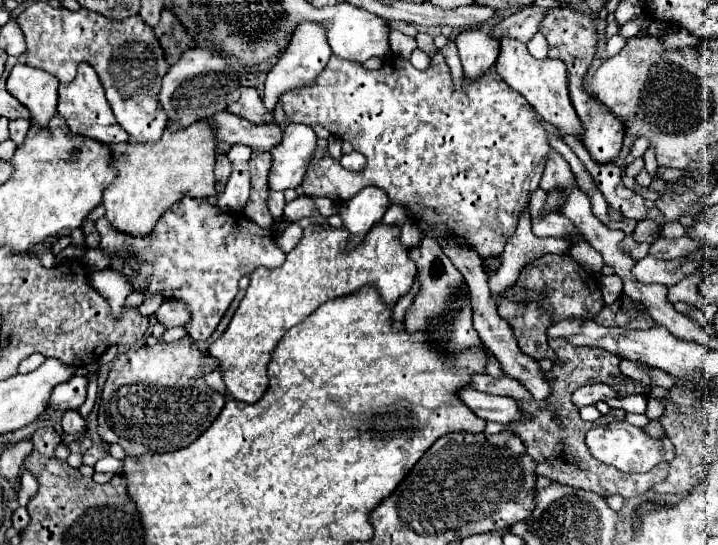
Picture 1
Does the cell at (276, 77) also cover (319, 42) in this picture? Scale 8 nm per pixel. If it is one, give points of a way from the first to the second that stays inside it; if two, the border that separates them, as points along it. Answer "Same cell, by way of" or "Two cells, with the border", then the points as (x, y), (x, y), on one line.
Same cell, by way of (287, 65)

